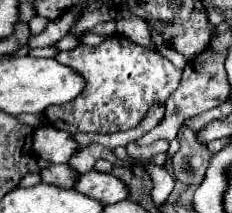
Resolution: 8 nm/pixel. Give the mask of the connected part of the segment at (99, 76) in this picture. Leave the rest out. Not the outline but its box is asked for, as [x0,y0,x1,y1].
[44,35,182,135]

